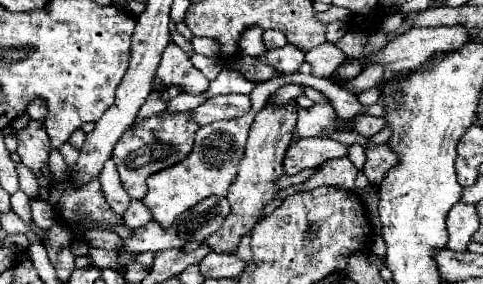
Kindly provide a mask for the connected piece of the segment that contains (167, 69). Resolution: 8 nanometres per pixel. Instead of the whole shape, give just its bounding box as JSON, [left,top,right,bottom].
[154,42,210,94]

